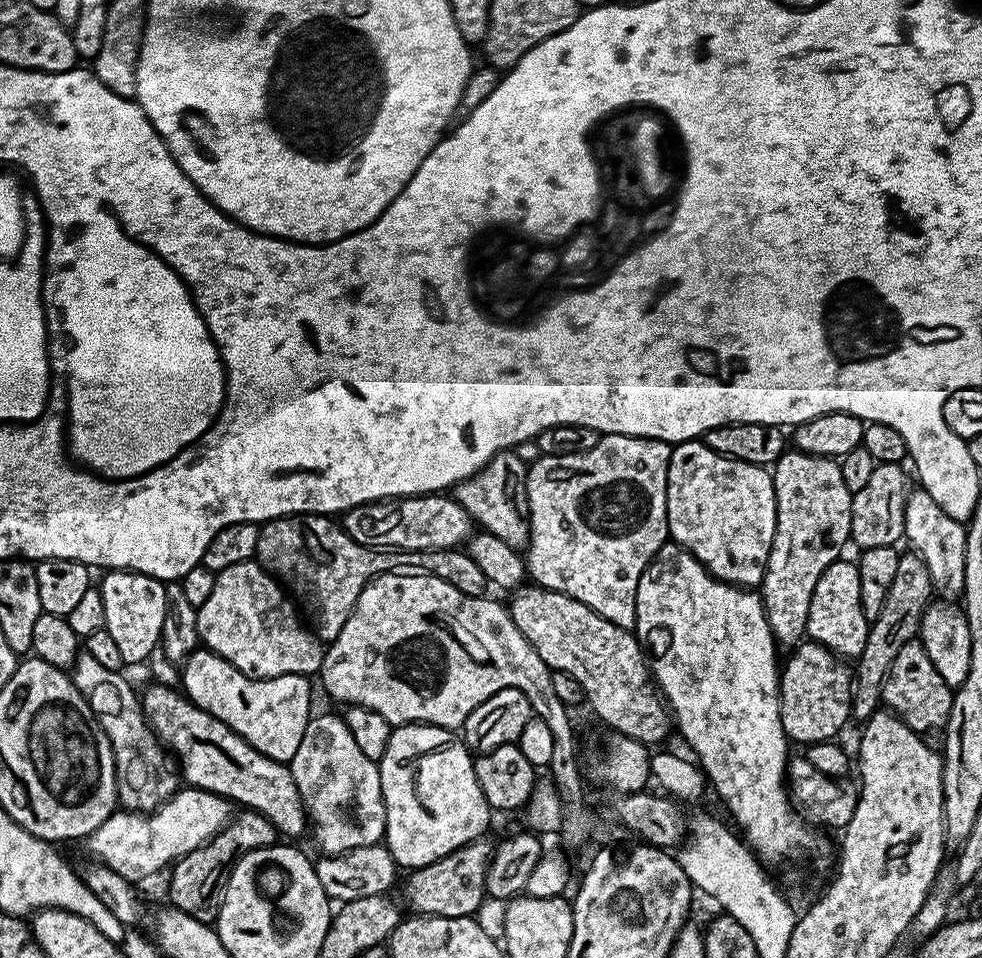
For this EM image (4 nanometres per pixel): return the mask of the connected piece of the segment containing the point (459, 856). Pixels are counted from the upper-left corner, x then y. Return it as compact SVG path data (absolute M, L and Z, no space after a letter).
M488 838L471 840L466 846L446 854L438 862L430 862L421 868L411 869L404 884L404 896L413 913L442 918L475 917L486 901L486 870L492 861L493 841Z

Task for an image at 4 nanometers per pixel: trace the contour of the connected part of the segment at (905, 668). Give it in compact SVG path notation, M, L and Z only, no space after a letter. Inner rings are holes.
M914 639L902 646L898 658L894 658L894 666L890 666L890 674L884 683L882 704L887 711L906 722L906 726L918 733L928 734L931 728L943 729L947 725L953 695L953 688L946 686L942 674L938 674L934 667L934 662L930 662L930 654L926 654L919 639Z

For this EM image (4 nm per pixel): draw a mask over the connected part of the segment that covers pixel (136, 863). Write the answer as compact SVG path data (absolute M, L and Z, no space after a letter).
M184 786L165 804L147 814L127 810L113 812L106 822L102 822L102 826L98 826L98 830L87 837L86 845L97 856L95 859L99 863L122 874L122 878L141 882L164 867L165 871L181 856L202 847L207 840L213 840L228 825L233 812L233 805L224 797L201 788Z

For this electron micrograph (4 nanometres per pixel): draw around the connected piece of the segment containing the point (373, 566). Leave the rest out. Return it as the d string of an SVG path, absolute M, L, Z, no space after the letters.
M301 514L298 516L279 516L277 520L270 520L261 525L259 525L260 533L258 534L258 546L256 547L255 561L260 564L263 568L268 571L271 576L277 577L285 589L299 603L302 605L304 603L303 611L309 612L312 615L312 620L310 619L310 627L312 633L318 637L322 642L330 642L334 638L338 638L338 634L342 634L342 626L346 626L346 618L350 618L350 614L354 610L354 606L358 602L358 594L362 594L362 590L374 579L375 576L379 576L381 572L394 572L397 570L415 570L420 574L427 574L430 576L437 576L442 578L442 582L450 582L450 586L455 586L457 590L462 590L462 594L470 594L471 596L482 596L489 591L490 585L486 574L482 574L482 569L477 566L474 562L474 558L470 558L470 554L466 550L461 550L460 548L443 548L437 552L401 552L399 550L381 550L379 548L367 548L362 546L358 542L354 542L354 538L350 538L350 534L346 534L343 527L339 523L336 524L335 519L329 518L324 514Z

